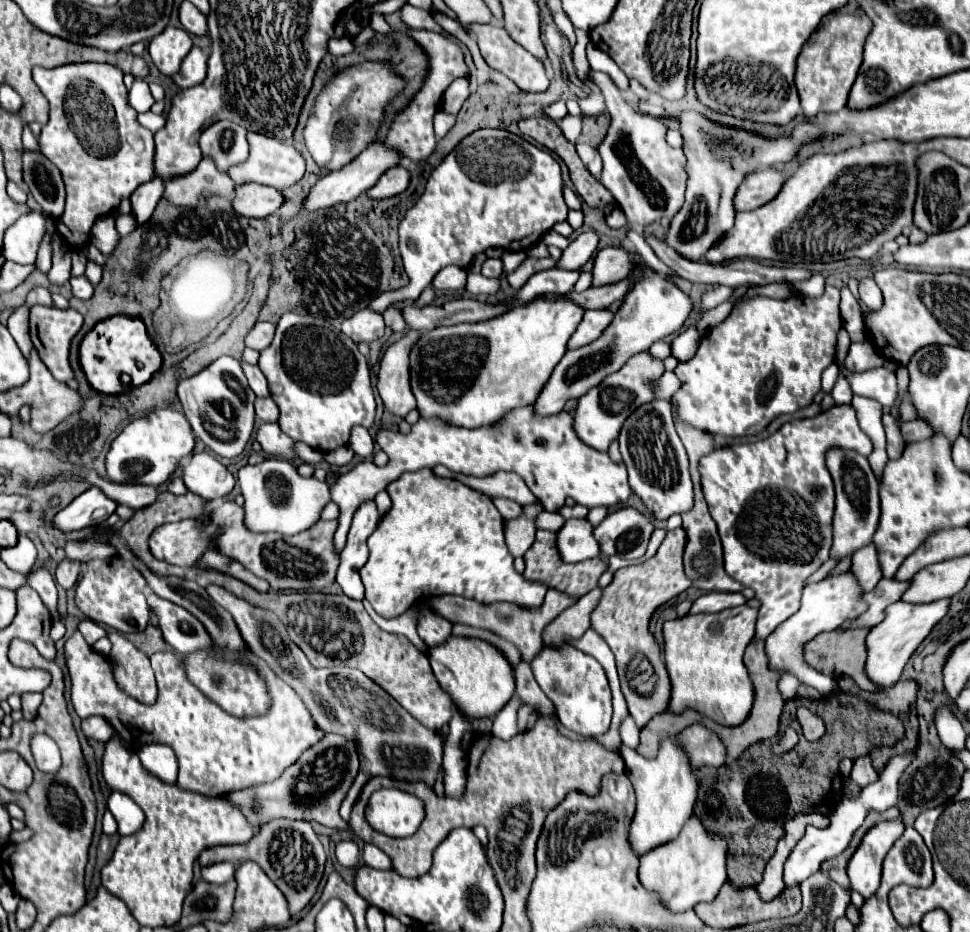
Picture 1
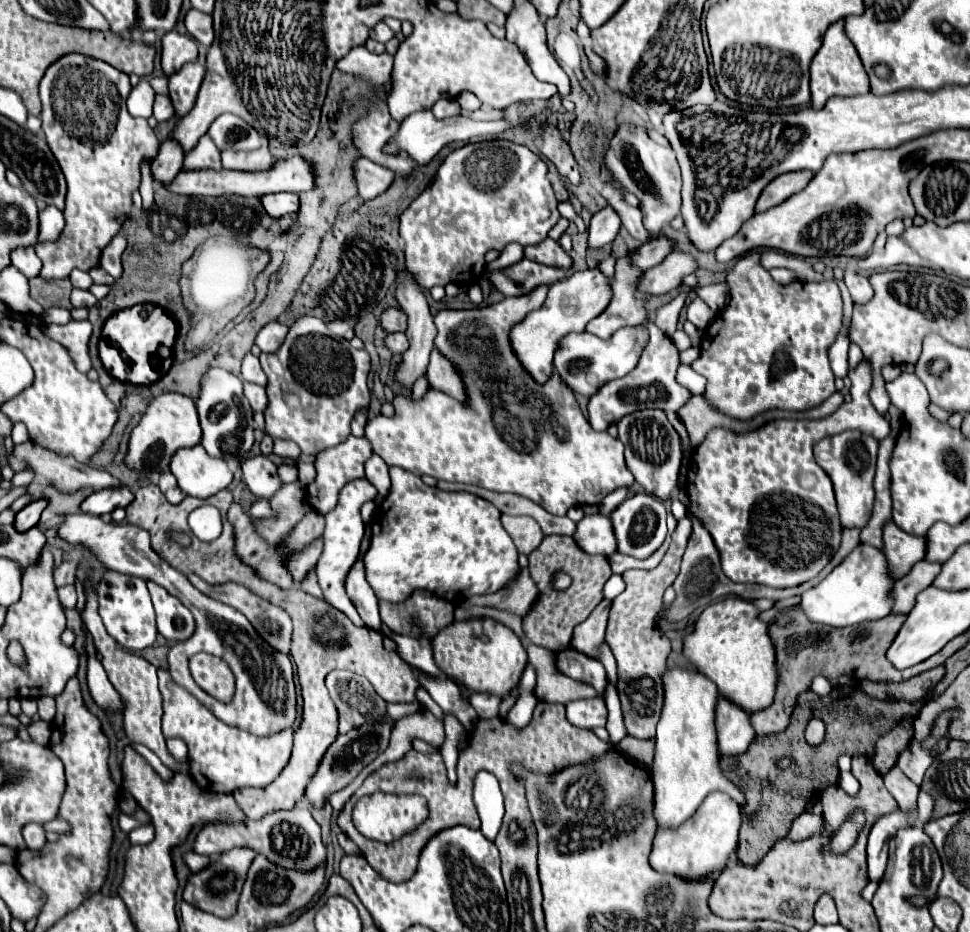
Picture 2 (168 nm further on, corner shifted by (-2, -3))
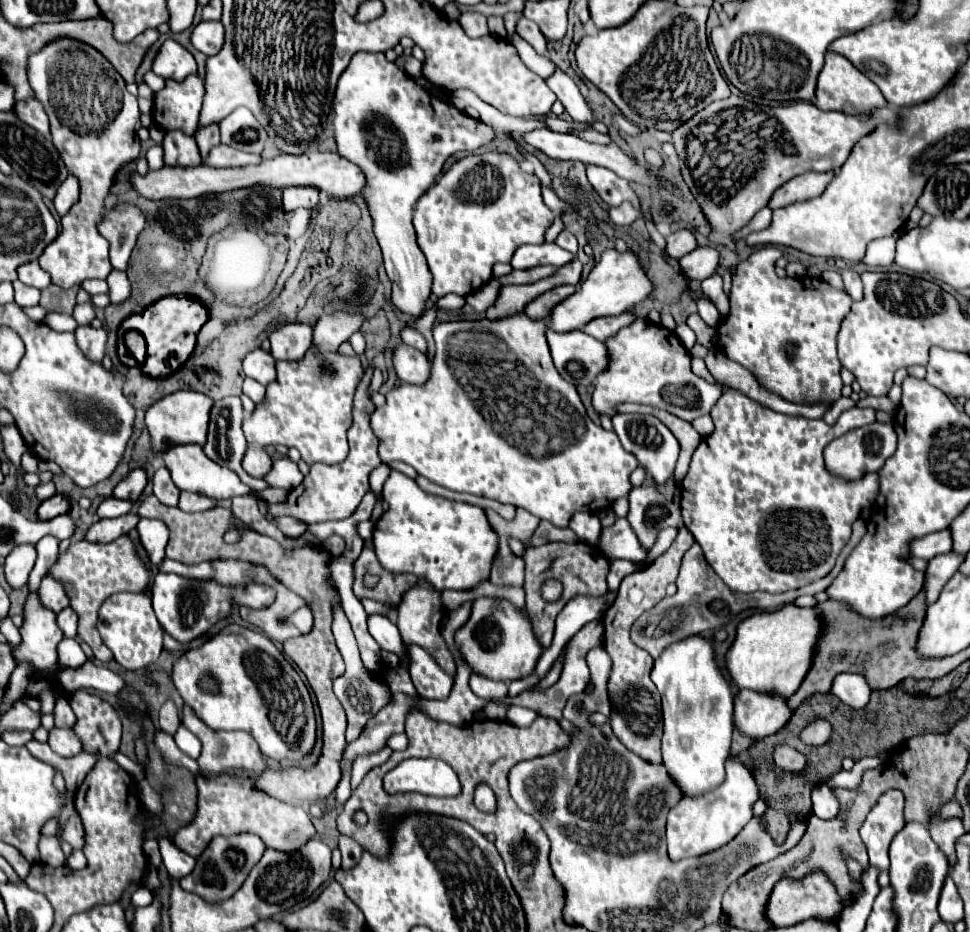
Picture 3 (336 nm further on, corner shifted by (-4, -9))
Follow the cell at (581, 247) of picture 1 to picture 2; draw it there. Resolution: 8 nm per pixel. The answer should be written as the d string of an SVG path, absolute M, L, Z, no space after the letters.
M604 207L602 211L598 211L588 227L588 243L592 249L598 249L606 243L612 243L614 237L618 235L620 229L620 217L614 209Z

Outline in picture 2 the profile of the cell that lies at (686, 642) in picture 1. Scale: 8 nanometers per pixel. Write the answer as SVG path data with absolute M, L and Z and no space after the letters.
M726 597L718 603L708 605L700 615L694 633L690 633L684 641L684 655L702 675L710 677L718 685L720 695L726 693L726 697L734 697L734 701L738 701L740 705L746 705L750 713L760 711L774 701L774 693L780 679L778 667L776 667L776 649L768 635L768 627L760 621L760 609L750 601Z

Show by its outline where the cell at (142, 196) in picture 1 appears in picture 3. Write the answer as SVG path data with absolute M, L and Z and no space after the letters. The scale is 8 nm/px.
M166 131L164 141L164 165L166 167L196 167L200 165L200 153L194 137L182 131Z

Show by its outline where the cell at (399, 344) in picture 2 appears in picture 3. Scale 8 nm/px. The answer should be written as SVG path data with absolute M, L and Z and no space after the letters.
M404 343L392 349L392 363L394 363L396 375L404 383L424 383L430 375L430 365L426 355Z

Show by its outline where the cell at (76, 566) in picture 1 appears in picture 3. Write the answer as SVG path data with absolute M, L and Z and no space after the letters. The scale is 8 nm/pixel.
M66 607L64 611L58 613L58 625L66 637L76 637L76 623L78 623L78 615L72 611L72 607Z

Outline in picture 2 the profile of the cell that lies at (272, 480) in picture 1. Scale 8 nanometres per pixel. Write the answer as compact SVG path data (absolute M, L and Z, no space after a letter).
M266 455L248 457L240 467L244 483L260 499L270 499L282 485L276 473L276 465Z

